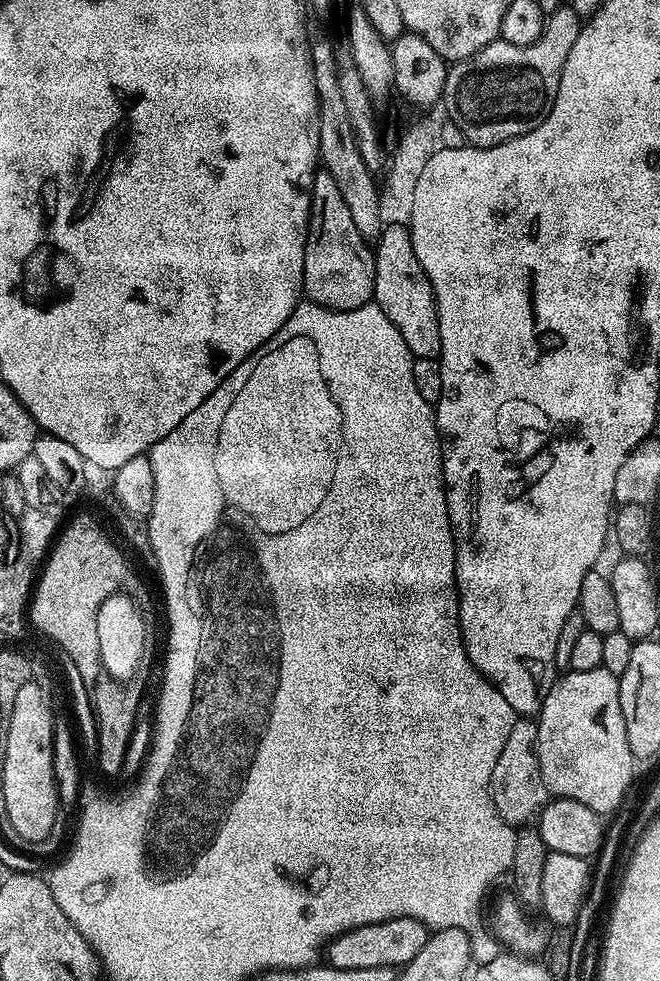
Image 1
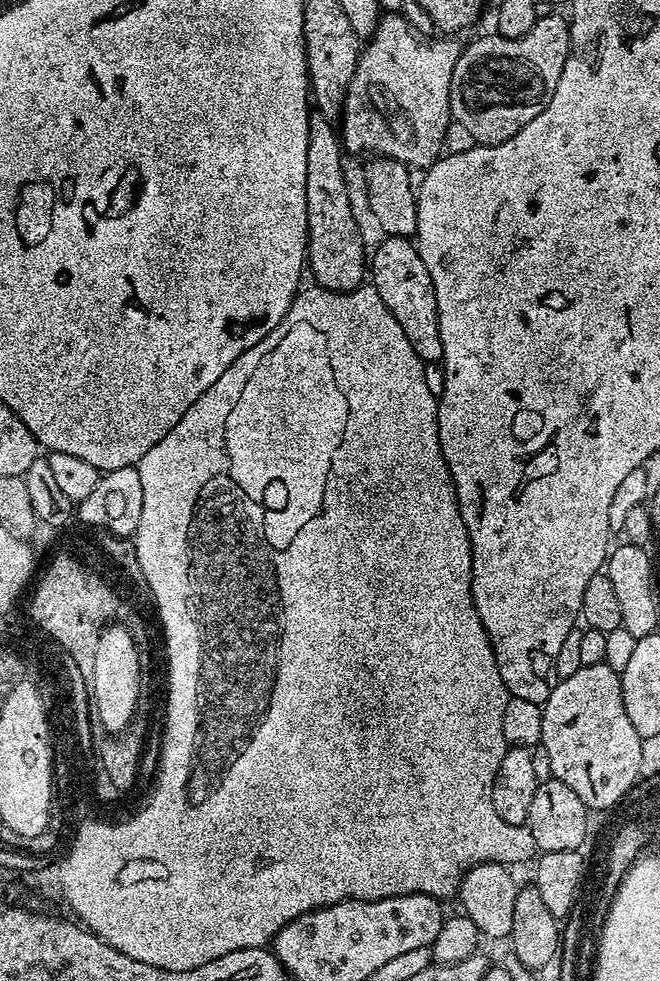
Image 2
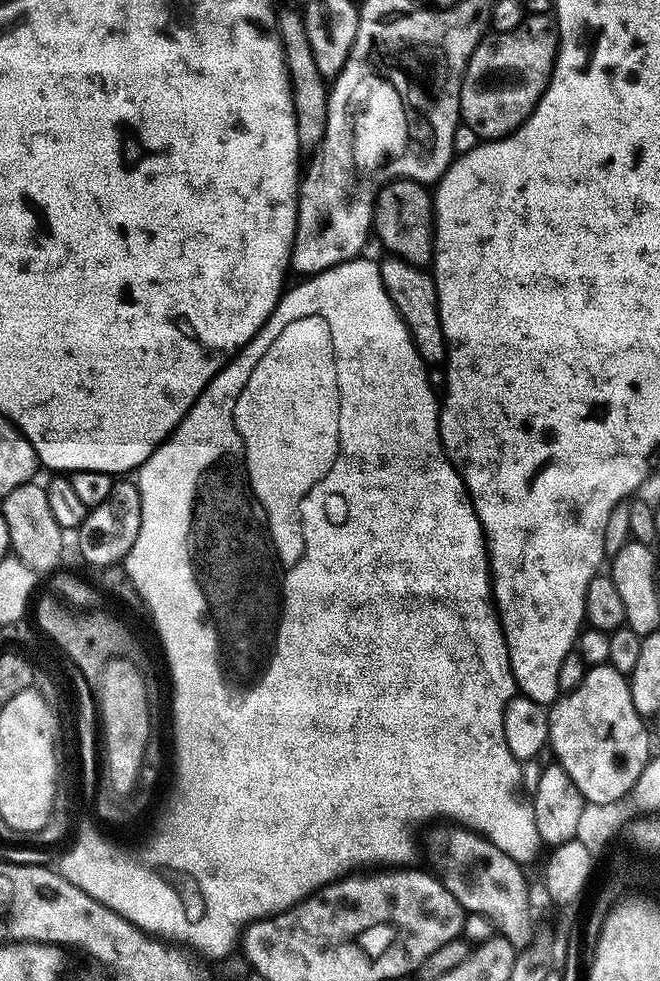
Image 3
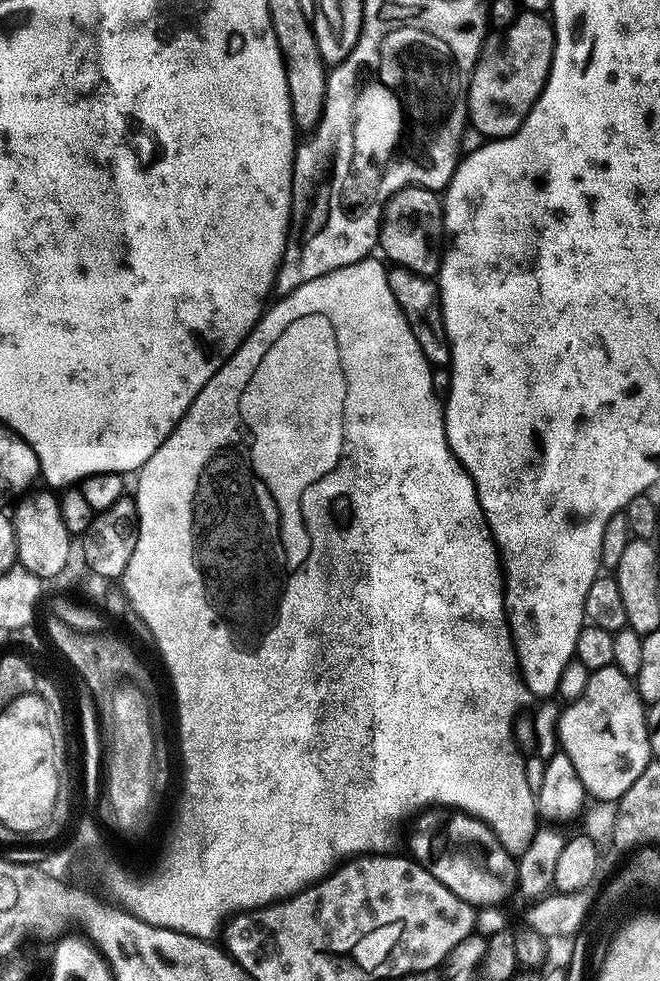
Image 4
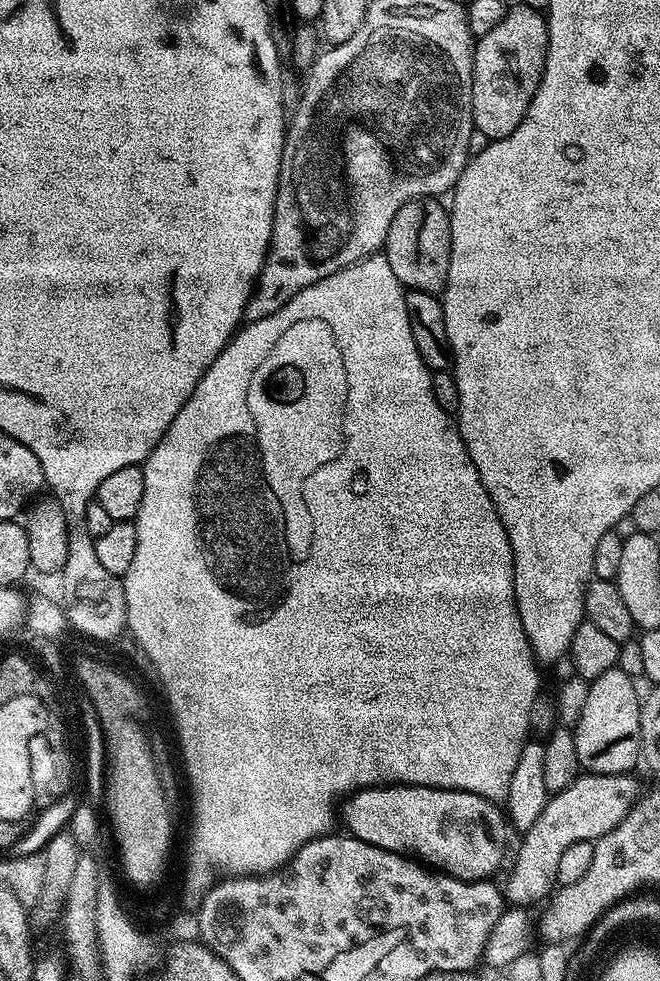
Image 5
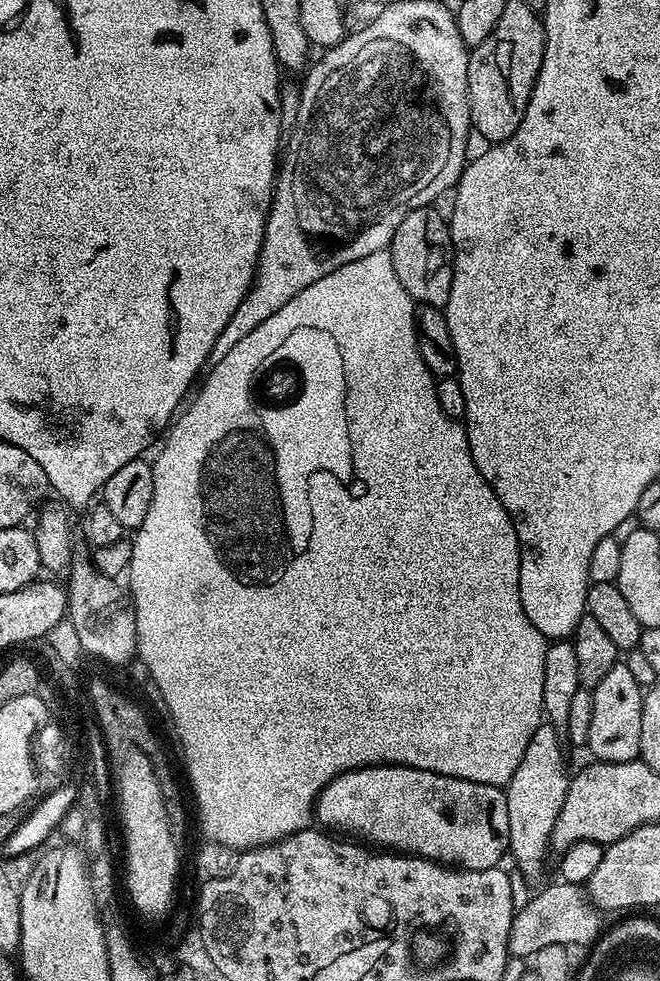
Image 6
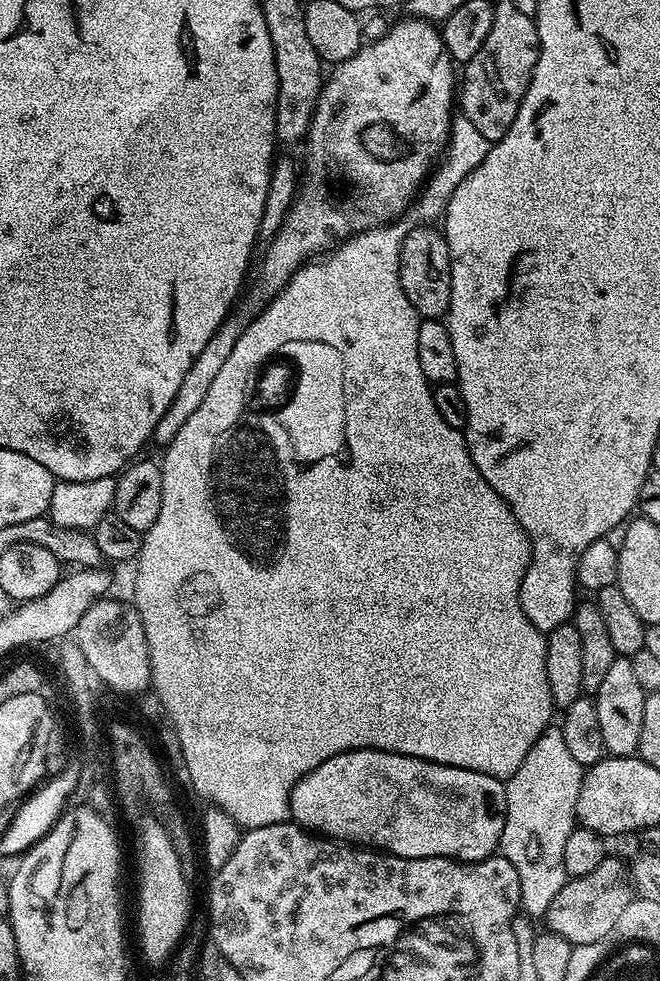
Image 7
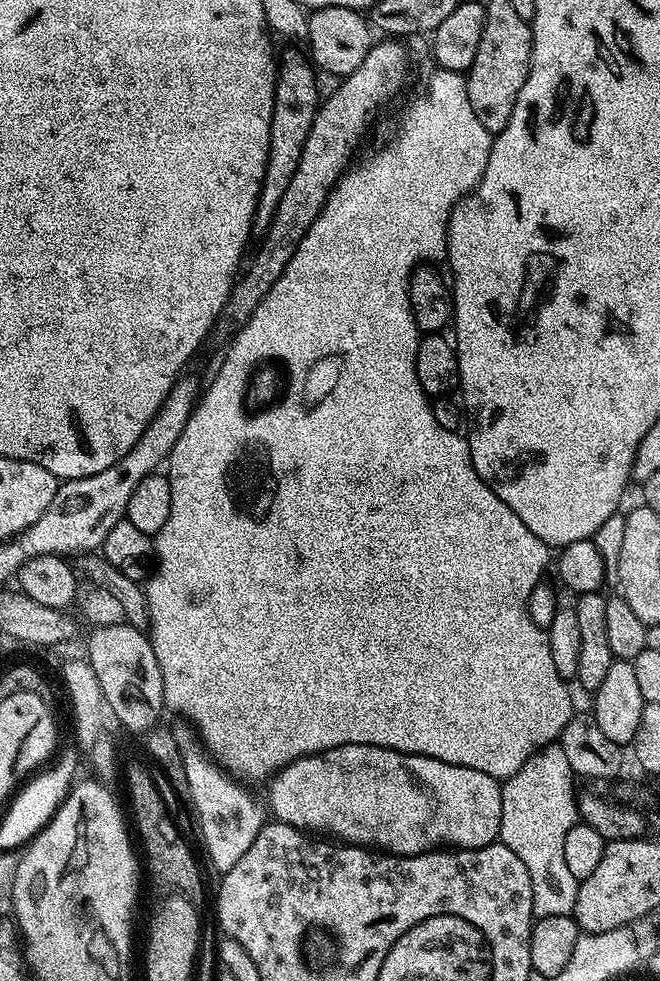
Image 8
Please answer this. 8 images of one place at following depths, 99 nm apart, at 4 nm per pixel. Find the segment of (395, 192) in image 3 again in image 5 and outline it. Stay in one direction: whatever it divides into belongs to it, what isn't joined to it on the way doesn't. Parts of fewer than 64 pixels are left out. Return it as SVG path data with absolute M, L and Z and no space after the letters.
M431 196L408 200L398 210L398 214L394 214L394 222L390 222L382 255L390 262L394 278L398 278L405 289L440 294L448 285L452 222L449 209L445 205L443 208L440 203L439 199Z

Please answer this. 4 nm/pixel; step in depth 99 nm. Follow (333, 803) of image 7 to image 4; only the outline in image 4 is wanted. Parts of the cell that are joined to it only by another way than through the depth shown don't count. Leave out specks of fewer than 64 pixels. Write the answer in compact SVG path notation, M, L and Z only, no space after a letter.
M452 814L452 817L450 817L449 820L446 821L445 824L442 825L441 828L440 828L440 820L439 820L438 817L436 817L436 816L432 816L432 817L424 816L423 817L423 816L424 815L421 815L419 818L416 818L416 819L421 818L421 820L416 820L412 824L412 828L413 828L413 832L412 832L412 852L413 853L411 852L411 855L414 857L417 864L422 865L422 867L424 867L424 868L428 868L430 870L430 874L434 874L434 878L438 878L438 882L442 882L442 886L446 886L446 890L454 890L454 894L458 894L458 898L462 898L464 901L467 902L467 904L470 904L470 905L473 905L473 906L487 906L487 905L497 905L498 906L498 905L502 904L501 901L506 899L510 892L511 892L511 894L513 893L514 887L517 885L517 883L516 883L517 861L514 859L514 857L511 856L511 854L509 852L507 852L505 850L505 848L502 846L502 842L498 842L498 838L494 834L494 830L490 827L489 824L487 824L486 822L482 822L479 818L477 818L477 816L469 816L467 814Z

